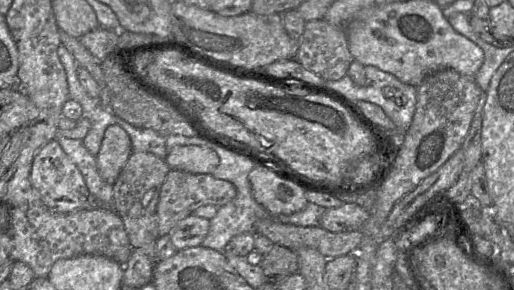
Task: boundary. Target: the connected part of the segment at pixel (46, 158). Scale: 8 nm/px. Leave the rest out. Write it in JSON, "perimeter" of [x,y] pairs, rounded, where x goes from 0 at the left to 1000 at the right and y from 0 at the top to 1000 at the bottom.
{"perimeter":[[[109,483],[91,493],[70,531],[62,562],[58,621],[84,700],[107,731],[136,734],[181,707],[179,676],[158,593]]]}

